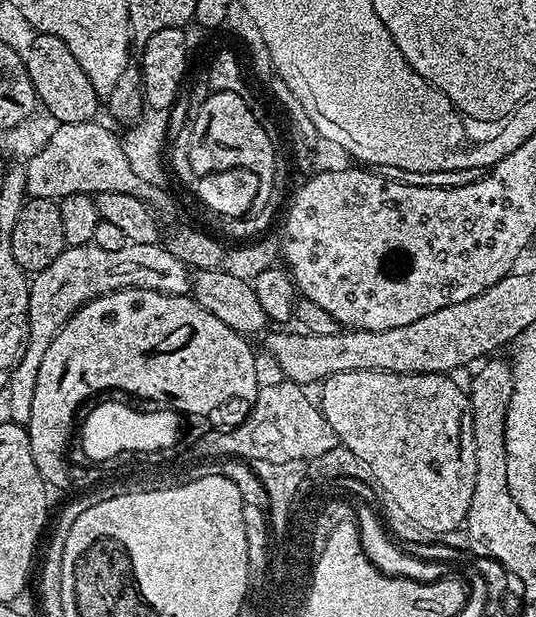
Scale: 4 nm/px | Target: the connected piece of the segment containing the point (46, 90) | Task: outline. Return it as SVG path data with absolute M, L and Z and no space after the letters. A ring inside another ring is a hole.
M35 33L32 38L31 46L25 49L25 60L38 104L45 113L59 121L61 125L96 120L95 112L101 105L101 99L97 91L93 91L89 75L81 71L81 63L73 59L73 51L69 51L69 47L65 47L65 43L57 35Z

